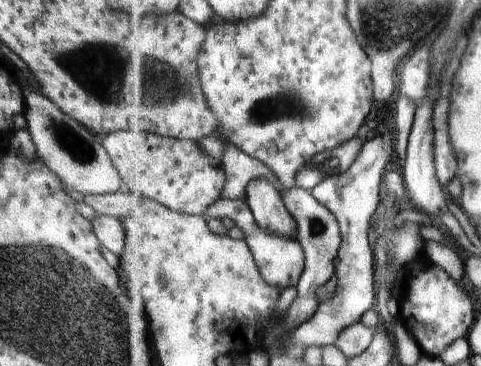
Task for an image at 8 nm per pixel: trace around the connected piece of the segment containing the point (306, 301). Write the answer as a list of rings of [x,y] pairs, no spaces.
[[[297,186],[285,191],[285,193],[281,193],[281,195],[285,198],[289,211],[297,219],[297,238],[305,249],[307,265],[303,277],[298,283],[297,297],[291,303],[288,310],[289,314],[283,321],[284,323],[276,323],[272,328],[268,329],[269,331],[264,337],[266,348],[270,348],[278,338],[281,340],[287,331],[301,327],[303,323],[311,321],[317,315],[321,305],[317,299],[317,291],[325,283],[329,283],[329,279],[333,275],[338,275],[337,262],[344,242],[339,218],[329,207],[315,197],[312,190]]]

